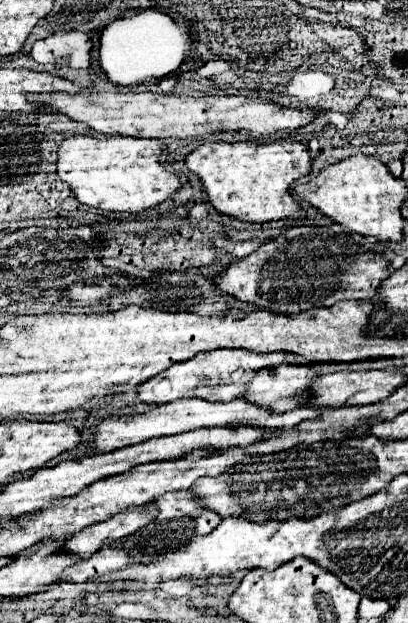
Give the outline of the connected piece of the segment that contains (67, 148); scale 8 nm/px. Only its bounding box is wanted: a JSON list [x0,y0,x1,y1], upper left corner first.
[57,135,181,213]

